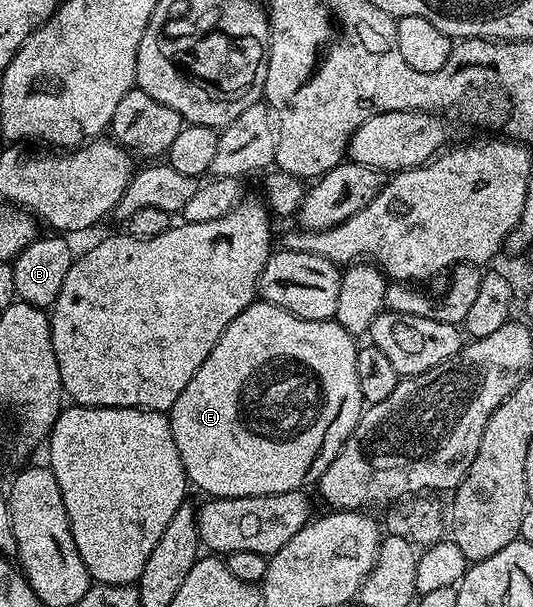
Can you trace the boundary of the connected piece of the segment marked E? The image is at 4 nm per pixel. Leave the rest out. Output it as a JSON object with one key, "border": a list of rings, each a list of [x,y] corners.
{"border":[[[255,300],[251,306],[244,308],[244,312],[240,312],[240,316],[228,324],[208,360],[200,364],[196,376],[188,380],[188,388],[180,392],[176,404],[168,411],[172,436],[176,440],[187,479],[193,485],[195,482],[210,498],[255,498],[261,494],[283,494],[293,490],[305,491],[306,486],[313,487],[328,464],[336,460],[340,448],[344,448],[348,436],[352,436],[356,424],[362,419],[364,403],[360,396],[360,380],[356,380],[356,356],[360,346],[354,342],[357,342],[355,335],[348,333],[337,320],[304,320],[289,314],[284,308],[261,300]]]}

